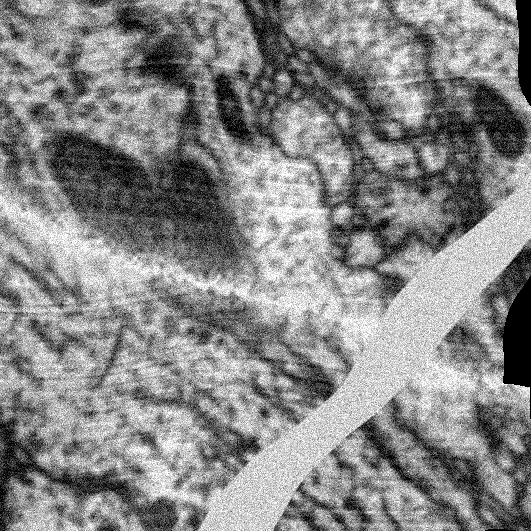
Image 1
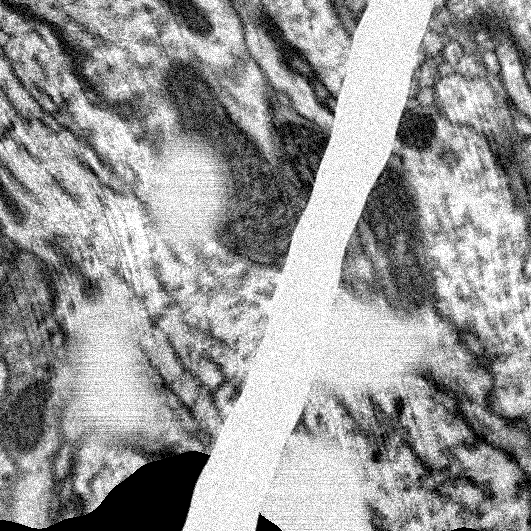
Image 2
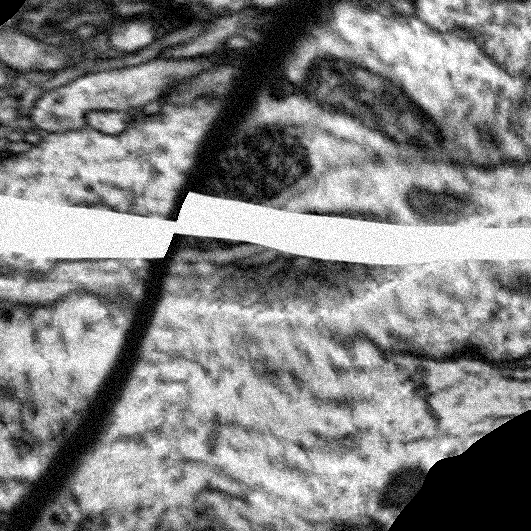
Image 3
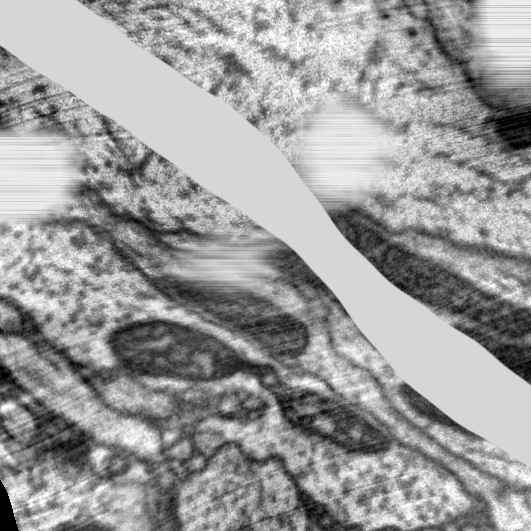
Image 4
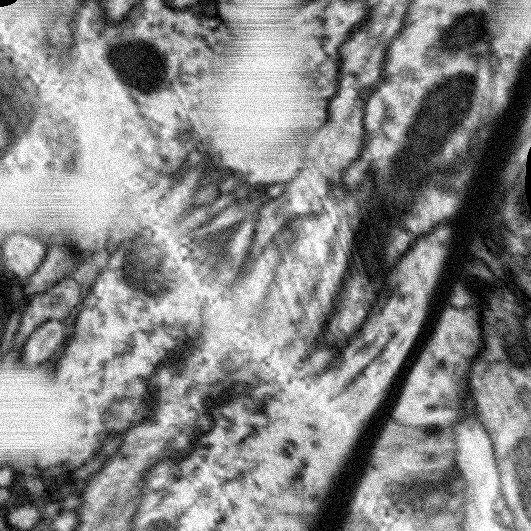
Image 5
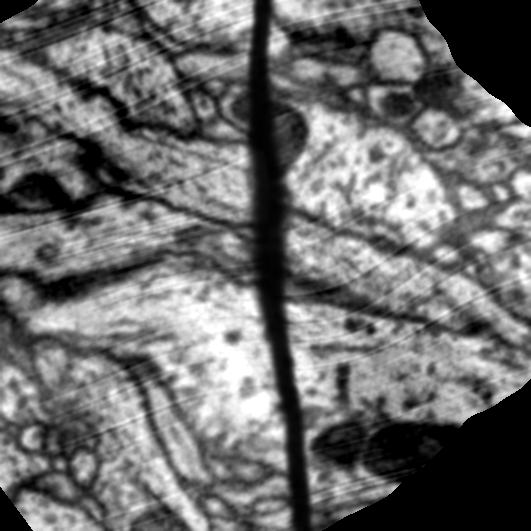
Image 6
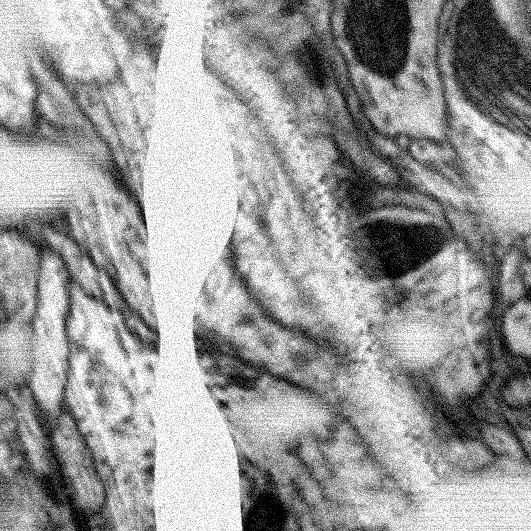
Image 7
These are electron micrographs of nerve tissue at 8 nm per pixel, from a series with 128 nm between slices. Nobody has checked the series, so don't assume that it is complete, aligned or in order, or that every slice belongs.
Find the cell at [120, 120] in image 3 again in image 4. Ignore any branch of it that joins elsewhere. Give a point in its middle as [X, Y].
[0, 315]

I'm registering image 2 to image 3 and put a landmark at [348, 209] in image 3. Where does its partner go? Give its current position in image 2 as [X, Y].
[225, 106]

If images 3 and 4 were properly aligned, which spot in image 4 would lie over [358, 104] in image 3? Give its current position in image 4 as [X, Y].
[328, 415]

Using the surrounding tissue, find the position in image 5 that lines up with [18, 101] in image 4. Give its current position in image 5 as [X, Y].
[162, 525]

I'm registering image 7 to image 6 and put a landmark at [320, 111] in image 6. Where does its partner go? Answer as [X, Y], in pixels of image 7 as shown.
[464, 244]

